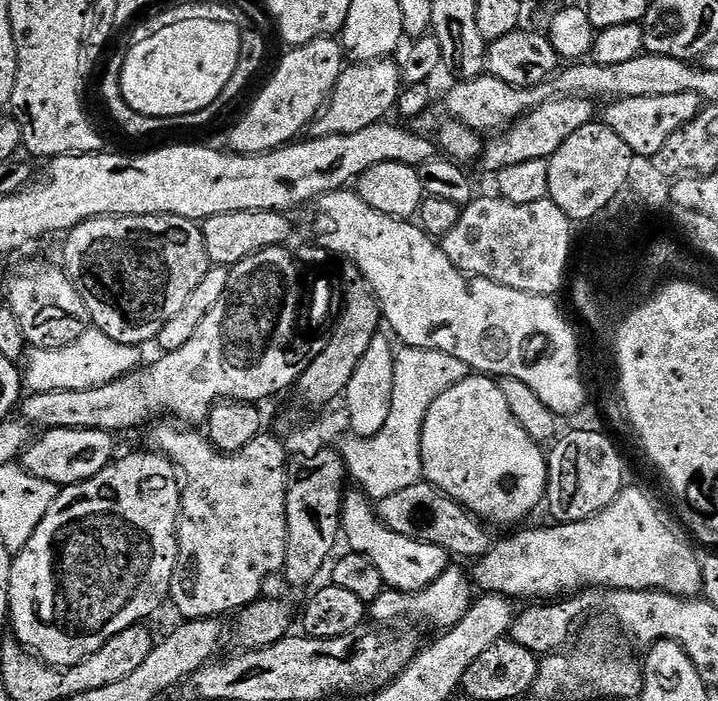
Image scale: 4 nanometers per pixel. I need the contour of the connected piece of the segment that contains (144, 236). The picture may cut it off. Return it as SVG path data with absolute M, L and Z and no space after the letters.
M96 216L73 228L63 240L62 267L86 302L91 327L123 344L151 345L210 267L201 225L181 216Z

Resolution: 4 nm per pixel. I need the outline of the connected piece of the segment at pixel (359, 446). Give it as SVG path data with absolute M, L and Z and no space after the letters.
M397 347L394 358L394 398L390 401L390 414L378 434L351 437L352 445L346 451L349 477L360 484L403 486L421 483L424 475L422 426L426 422L426 414L430 414L430 406L434 406L434 398L438 398L438 394L446 394L450 386L458 386L458 382L469 375L466 362L454 358L454 354L442 354L442 350Z

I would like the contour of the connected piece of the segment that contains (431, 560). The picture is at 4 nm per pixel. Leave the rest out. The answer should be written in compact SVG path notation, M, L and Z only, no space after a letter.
M349 491L344 497L344 508L340 512L340 527L343 539L348 539L347 547L362 554L378 566L385 585L400 592L418 592L430 586L450 565L450 557L442 546L430 546L426 542L414 542L402 538L387 528L374 511L374 504L360 492Z

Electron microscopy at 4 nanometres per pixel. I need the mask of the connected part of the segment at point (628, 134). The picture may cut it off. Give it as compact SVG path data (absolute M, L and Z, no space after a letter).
M670 94L666 98L626 98L612 100L609 108L602 112L602 123L610 126L626 146L630 146L633 156L647 156L651 158L666 146L666 138L674 134L674 130L682 130L686 122L697 116L702 107L698 94Z

